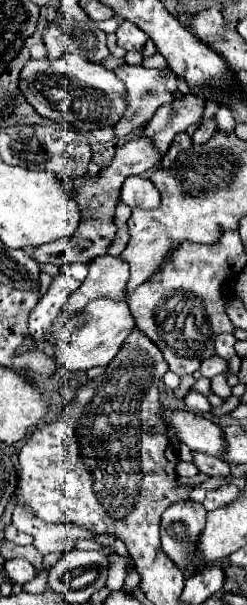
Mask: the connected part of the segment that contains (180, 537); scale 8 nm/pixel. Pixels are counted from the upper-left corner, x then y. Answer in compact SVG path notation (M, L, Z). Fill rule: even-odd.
M185 502L173 504L161 516L161 546L163 552L175 562L185 578L201 572L209 566L197 550L199 536L205 528L207 510L203 504Z

